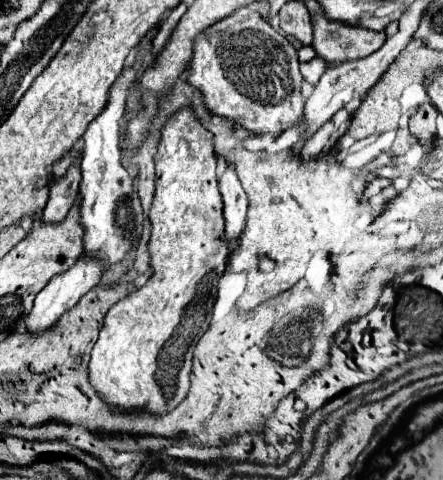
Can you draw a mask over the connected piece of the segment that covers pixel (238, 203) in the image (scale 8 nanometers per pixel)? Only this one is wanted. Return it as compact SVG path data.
M219 162L217 172L219 172L219 192L223 198L223 220L225 220L225 228L219 238L233 242L245 228L247 196L237 180L233 166Z

